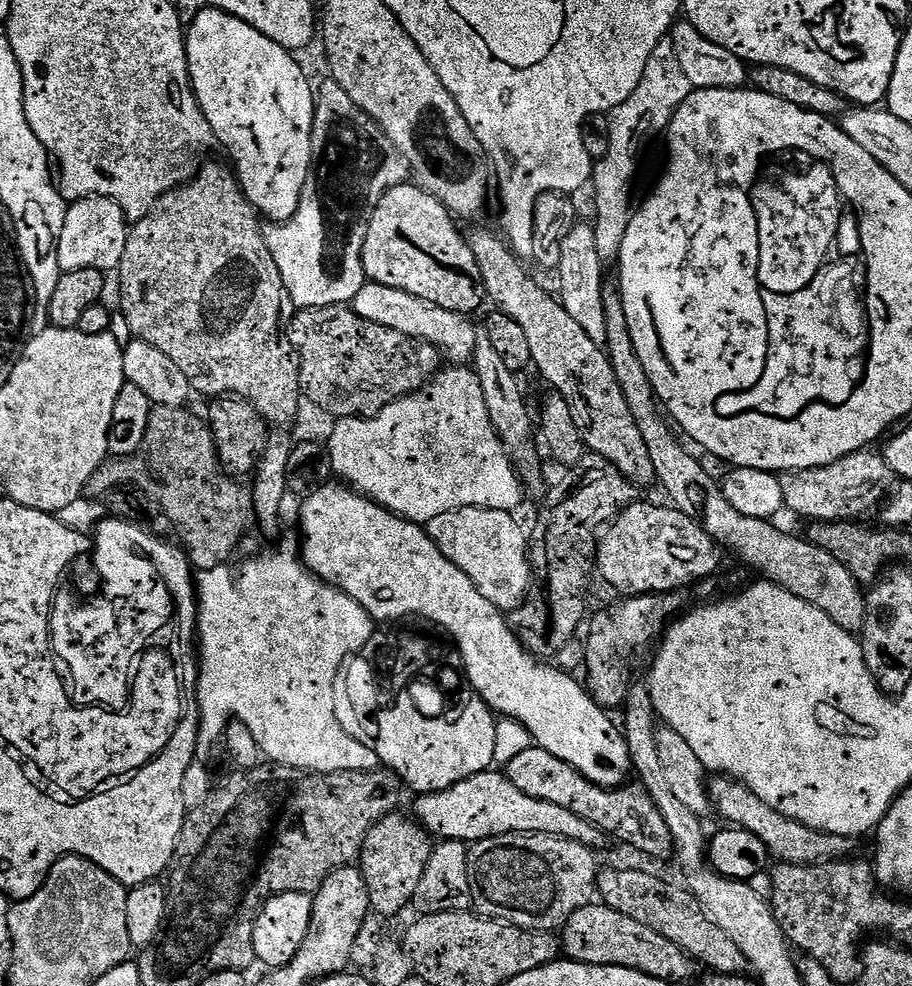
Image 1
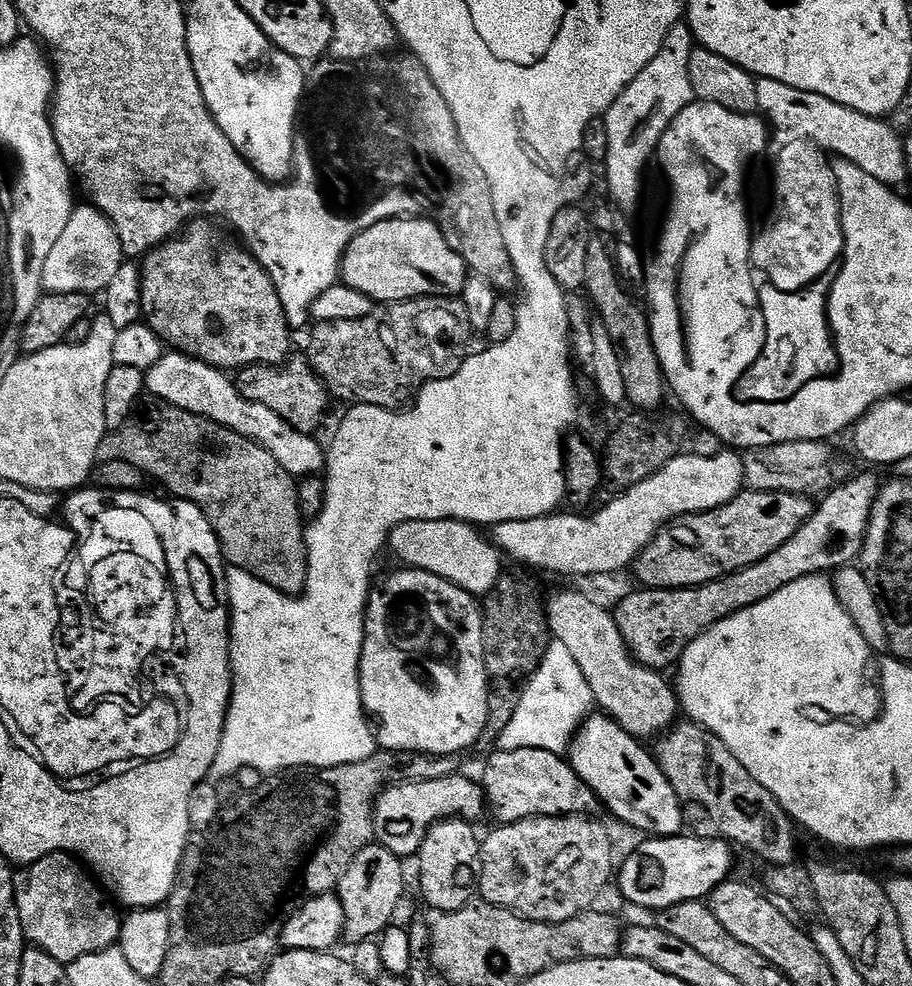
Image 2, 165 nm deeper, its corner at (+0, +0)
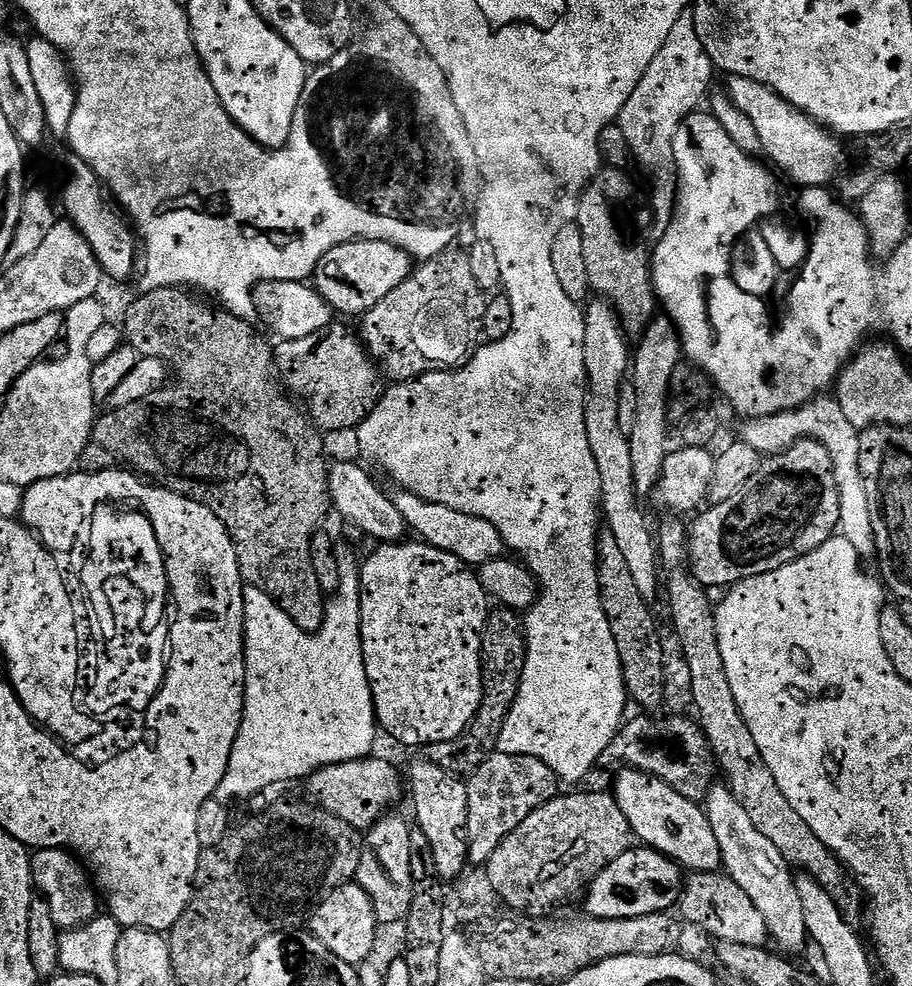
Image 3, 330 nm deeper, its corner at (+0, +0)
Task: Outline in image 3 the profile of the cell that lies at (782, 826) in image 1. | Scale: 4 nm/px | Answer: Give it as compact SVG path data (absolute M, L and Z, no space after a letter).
M640 715L644 716L636 716L633 720L628 718L621 723L619 732L606 746L599 763L637 768L639 772L657 776L687 800L703 801L717 779L718 765L699 723L684 716Z

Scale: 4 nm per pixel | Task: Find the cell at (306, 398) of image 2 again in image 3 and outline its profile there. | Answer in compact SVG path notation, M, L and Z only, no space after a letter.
M333 322L314 334L306 334L306 338L280 340L274 348L274 367L285 389L303 405L313 425L325 433L359 429L360 423L376 409L377 365L368 355L359 335L344 324Z

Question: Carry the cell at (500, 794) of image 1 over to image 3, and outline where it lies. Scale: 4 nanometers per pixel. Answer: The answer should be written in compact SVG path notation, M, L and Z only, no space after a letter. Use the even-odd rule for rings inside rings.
M365 758L351 760L341 764L331 764L320 768L317 772L307 777L308 792L319 807L330 814L342 818L352 828L367 830L389 811L388 808L400 796L402 788L402 772L392 768L388 760ZM388 808L388 809L387 809Z

